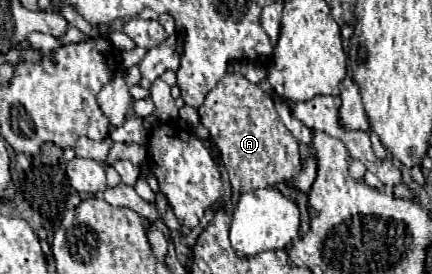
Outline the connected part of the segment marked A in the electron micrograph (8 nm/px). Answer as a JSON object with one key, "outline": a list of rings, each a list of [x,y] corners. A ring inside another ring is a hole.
{"outline":[[[226,74],[222,82],[208,92],[198,114],[200,122],[208,128],[212,142],[220,150],[232,190],[244,194],[290,182],[300,174],[302,160],[296,138],[282,124],[272,98],[242,74]]]}

